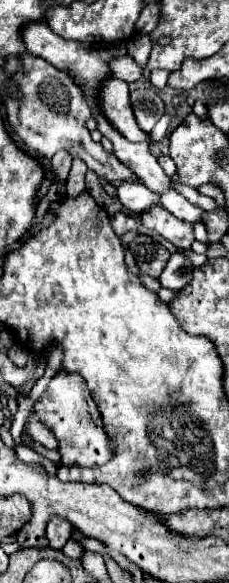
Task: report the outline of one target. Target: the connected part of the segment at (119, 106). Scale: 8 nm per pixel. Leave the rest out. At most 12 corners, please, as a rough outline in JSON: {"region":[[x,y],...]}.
{"region":[[113,76],[99,106],[127,140],[145,142],[129,106],[129,86]]}

